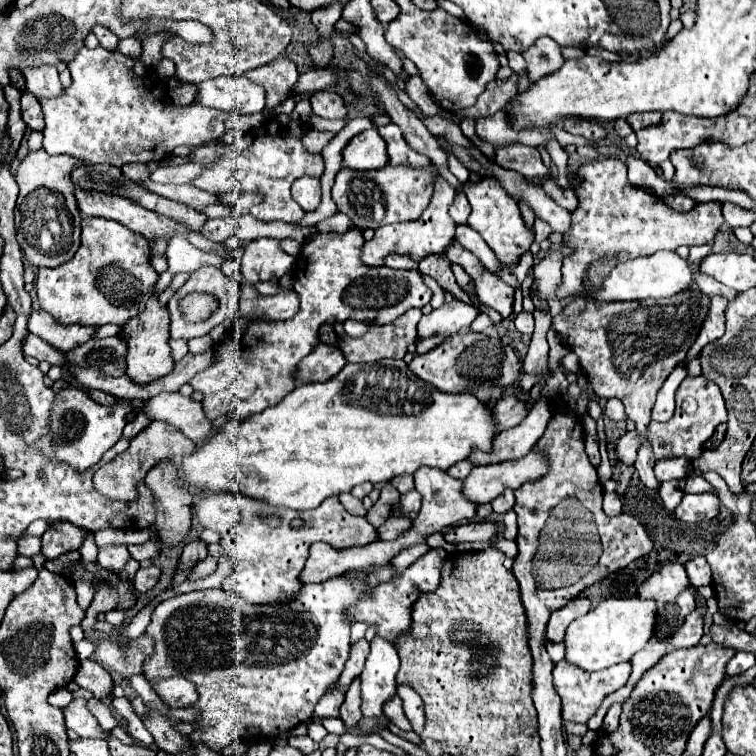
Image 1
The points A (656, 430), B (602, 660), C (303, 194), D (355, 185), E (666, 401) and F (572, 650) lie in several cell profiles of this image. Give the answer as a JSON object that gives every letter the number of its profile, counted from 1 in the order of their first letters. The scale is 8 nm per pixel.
{"A":1,"B":2,"C":3,"D":4,"E":5,"F":2}

